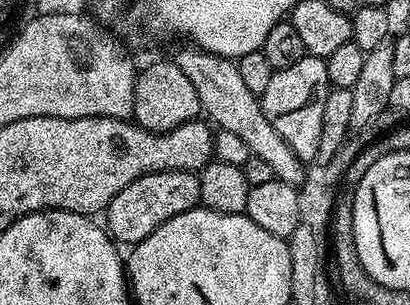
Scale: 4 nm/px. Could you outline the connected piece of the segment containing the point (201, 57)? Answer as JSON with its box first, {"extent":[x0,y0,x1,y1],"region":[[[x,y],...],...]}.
{"extent":[174,46,306,186],"region":[[[195,46],[183,47],[177,50],[176,56],[174,55],[174,63],[178,66],[178,70],[182,70],[182,74],[186,74],[186,78],[190,78],[194,91],[198,93],[198,102],[203,115],[217,129],[230,130],[238,134],[238,138],[246,142],[251,155],[270,162],[277,180],[300,186],[306,175],[305,161],[299,160],[282,138],[282,134],[278,134],[278,130],[274,130],[274,126],[266,122],[266,114],[260,105],[260,97],[250,94],[250,90],[242,82],[236,60],[210,54]]]}

